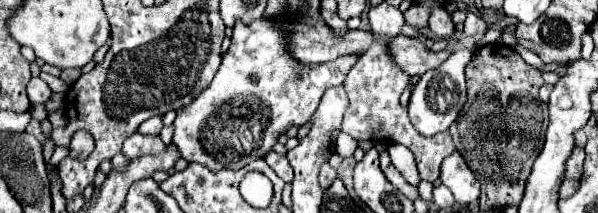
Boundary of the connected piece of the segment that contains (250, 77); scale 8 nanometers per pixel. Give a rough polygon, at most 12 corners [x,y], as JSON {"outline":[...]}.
{"outline":[[283,22],[233,26],[177,112],[187,162],[239,170],[311,120],[359,56],[287,54]]}

